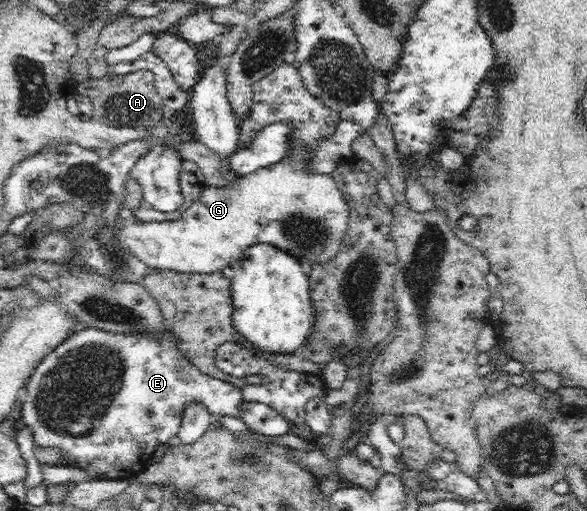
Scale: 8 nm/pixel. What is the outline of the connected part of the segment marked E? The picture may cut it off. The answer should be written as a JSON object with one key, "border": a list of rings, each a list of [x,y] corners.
{"border":[[[83,327],[69,334],[69,338],[65,338],[61,344],[57,344],[41,362],[37,364],[37,368],[33,370],[28,378],[25,388],[22,391],[22,410],[21,418],[25,425],[31,428],[33,433],[34,444],[38,444],[43,448],[59,448],[65,454],[66,461],[62,466],[75,467],[88,472],[92,478],[109,479],[109,480],[130,480],[148,466],[155,459],[155,450],[159,444],[165,444],[171,440],[173,436],[177,436],[181,427],[181,418],[183,418],[183,410],[187,404],[198,402],[208,410],[213,418],[219,416],[235,416],[239,417],[239,405],[242,400],[242,390],[238,386],[219,380],[218,378],[203,374],[197,366],[195,366],[188,358],[185,358],[174,343],[174,338],[170,329],[163,334],[163,339],[149,336],[148,334],[123,334],[122,332],[109,332],[100,328]]]}

